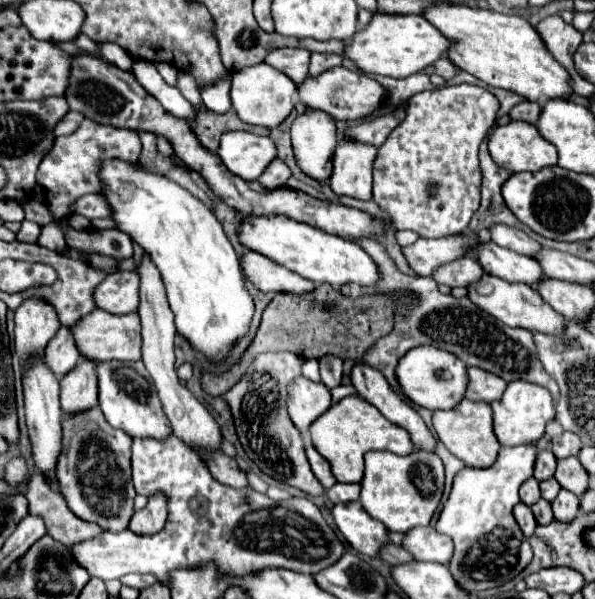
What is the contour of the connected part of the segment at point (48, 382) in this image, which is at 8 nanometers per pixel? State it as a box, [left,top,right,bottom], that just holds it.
[23,360,63,484]

